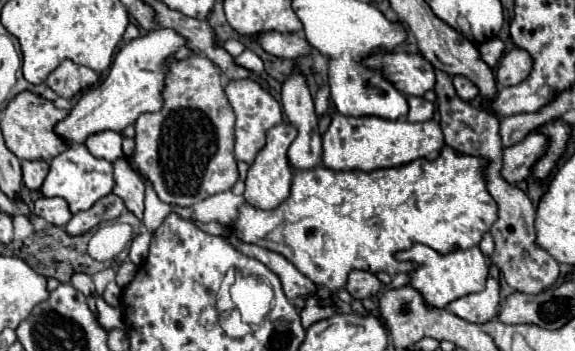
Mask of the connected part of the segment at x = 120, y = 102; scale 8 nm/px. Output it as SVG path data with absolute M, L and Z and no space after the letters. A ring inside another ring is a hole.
M155 28L123 44L115 54L107 78L79 98L69 116L57 124L55 132L67 144L77 144L103 130L121 132L127 124L135 124L135 120L145 112L159 112L163 108L163 82L169 72L169 60L185 60L193 54L195 50L189 48L187 38L173 28Z

